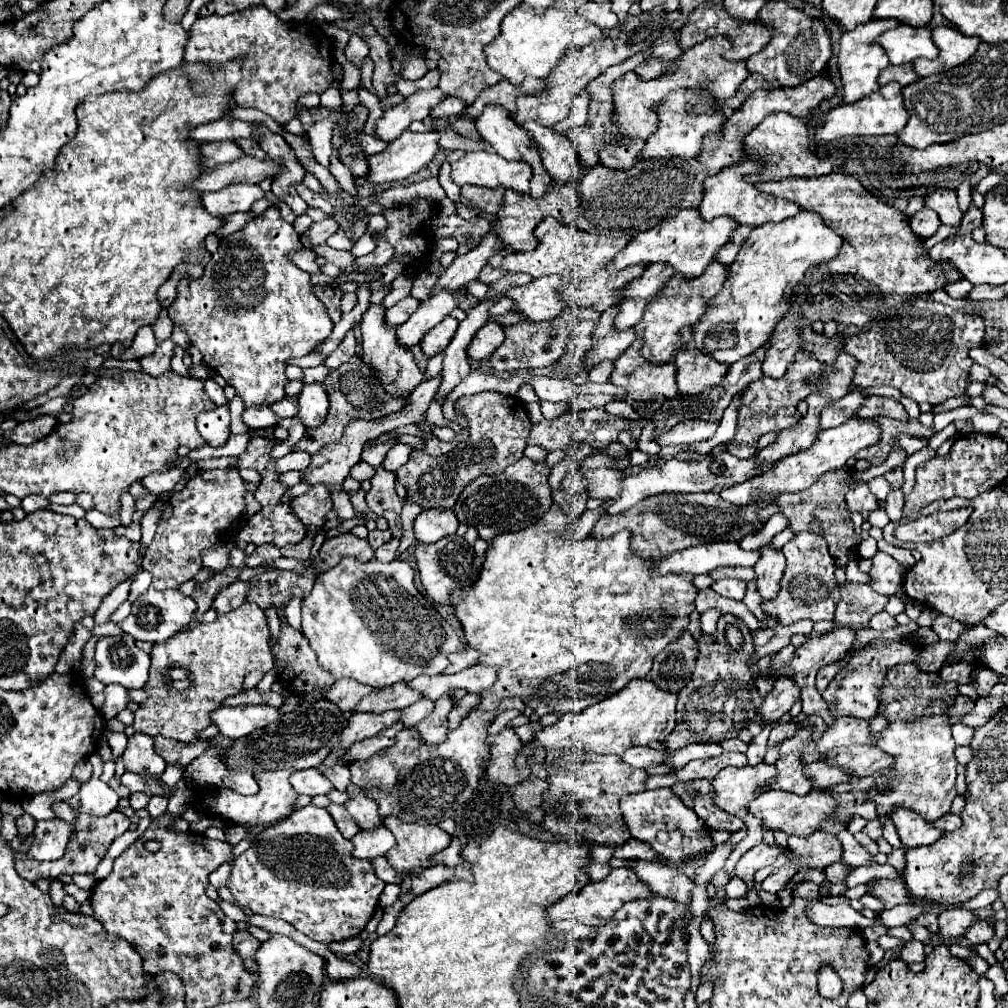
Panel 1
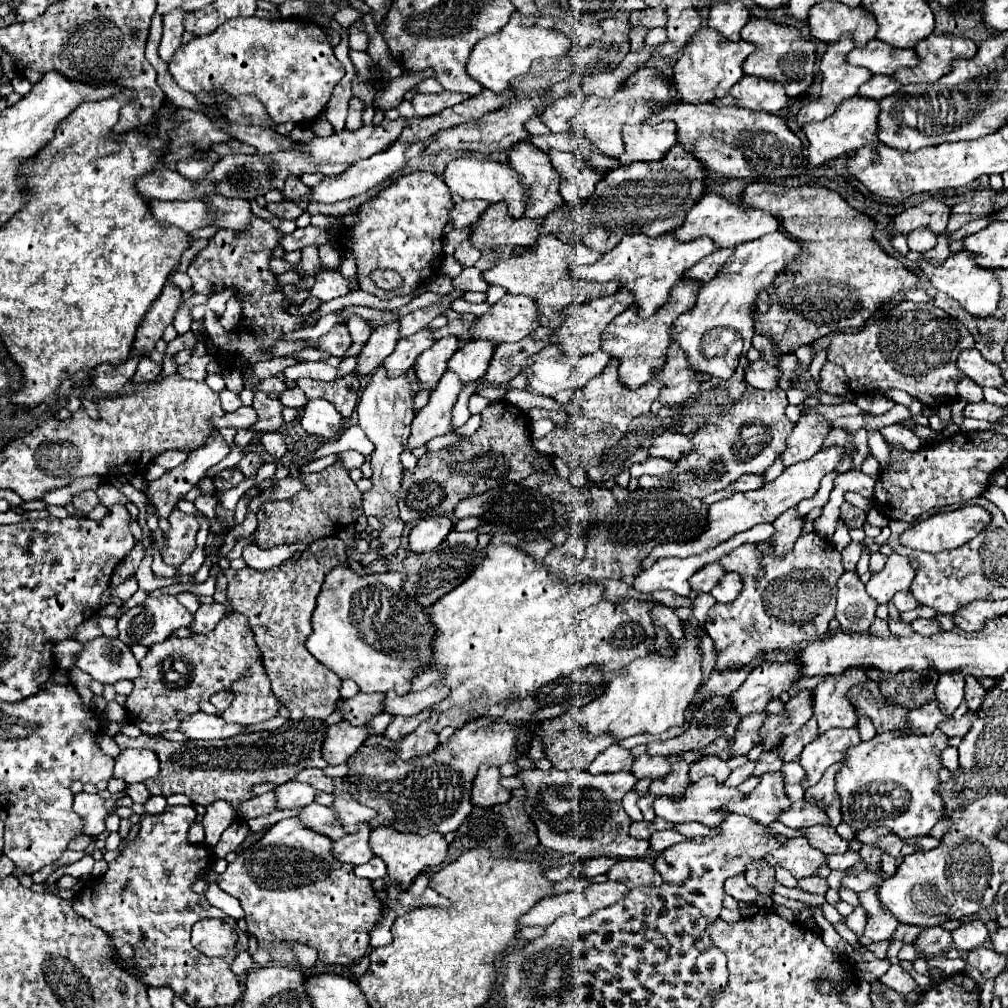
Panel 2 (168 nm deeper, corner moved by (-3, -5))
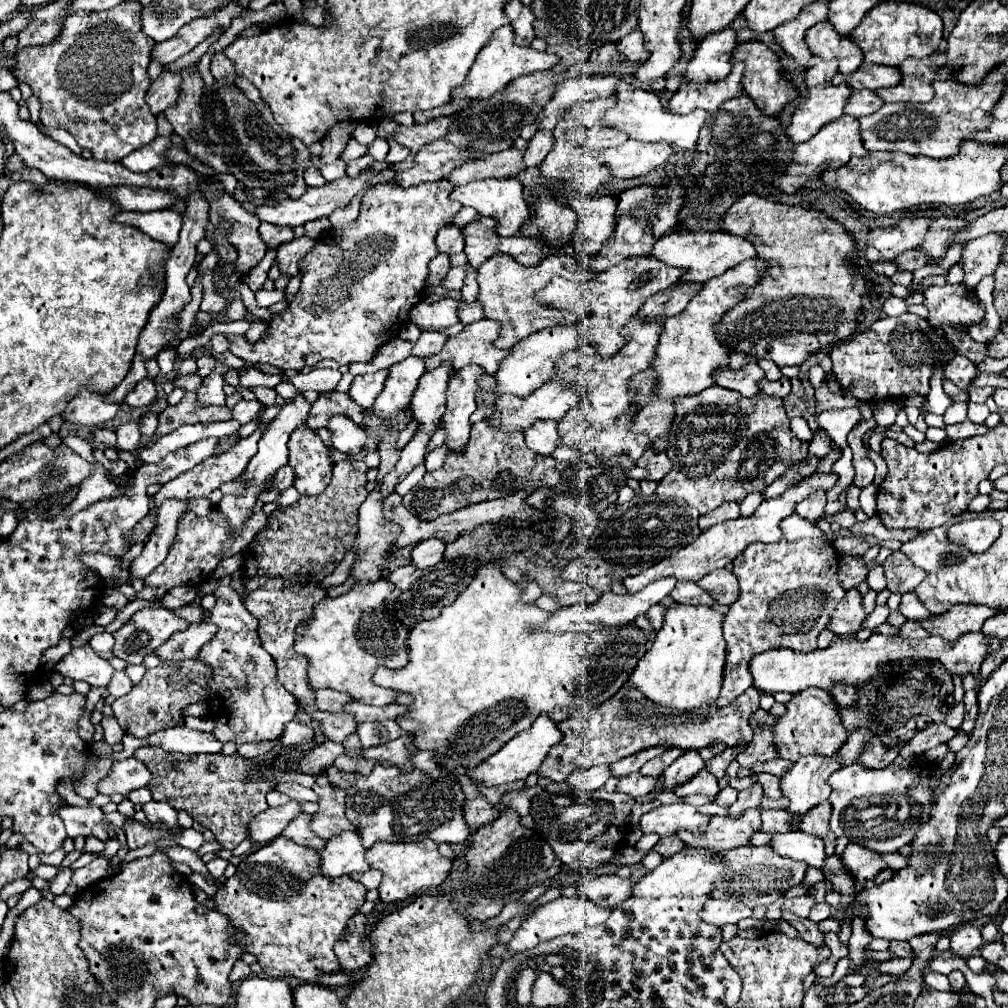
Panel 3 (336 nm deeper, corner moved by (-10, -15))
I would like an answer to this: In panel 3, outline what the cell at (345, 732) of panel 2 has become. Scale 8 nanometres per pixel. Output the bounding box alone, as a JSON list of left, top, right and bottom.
[301,740,345,776]

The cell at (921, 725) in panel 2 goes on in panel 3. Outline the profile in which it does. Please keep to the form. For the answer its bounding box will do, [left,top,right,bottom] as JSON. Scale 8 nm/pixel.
[859,738,903,768]

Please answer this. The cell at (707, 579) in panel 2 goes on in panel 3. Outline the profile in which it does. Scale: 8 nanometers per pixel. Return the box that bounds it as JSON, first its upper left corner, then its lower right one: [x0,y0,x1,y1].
[671,580,715,606]

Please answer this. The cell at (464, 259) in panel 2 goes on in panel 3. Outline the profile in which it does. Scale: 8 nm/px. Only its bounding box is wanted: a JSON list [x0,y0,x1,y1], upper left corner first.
[441,266,467,290]

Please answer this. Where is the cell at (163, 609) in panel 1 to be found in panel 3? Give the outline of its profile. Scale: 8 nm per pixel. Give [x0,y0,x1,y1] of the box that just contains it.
[113,608,189,664]

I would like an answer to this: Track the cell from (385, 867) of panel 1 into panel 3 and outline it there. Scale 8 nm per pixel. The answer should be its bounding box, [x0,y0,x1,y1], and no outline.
[351,870,381,890]

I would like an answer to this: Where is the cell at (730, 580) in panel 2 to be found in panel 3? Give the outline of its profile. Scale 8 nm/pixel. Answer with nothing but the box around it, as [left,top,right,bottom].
[701,570,739,606]

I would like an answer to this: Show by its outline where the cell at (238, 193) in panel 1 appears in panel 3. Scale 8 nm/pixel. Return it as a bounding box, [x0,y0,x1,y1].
[117,210,181,246]

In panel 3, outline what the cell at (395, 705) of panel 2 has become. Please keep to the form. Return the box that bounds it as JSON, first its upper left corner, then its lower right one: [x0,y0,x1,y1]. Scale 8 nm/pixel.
[345,700,409,722]

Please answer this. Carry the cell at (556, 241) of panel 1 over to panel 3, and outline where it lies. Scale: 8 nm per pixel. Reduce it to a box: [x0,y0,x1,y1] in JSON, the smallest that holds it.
[477,254,595,348]

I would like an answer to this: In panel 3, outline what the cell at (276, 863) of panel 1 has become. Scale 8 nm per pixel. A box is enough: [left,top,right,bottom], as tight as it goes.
[215,836,365,982]

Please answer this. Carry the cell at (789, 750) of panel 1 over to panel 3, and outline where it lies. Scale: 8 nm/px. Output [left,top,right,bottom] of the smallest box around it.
[677,808,761,850]

